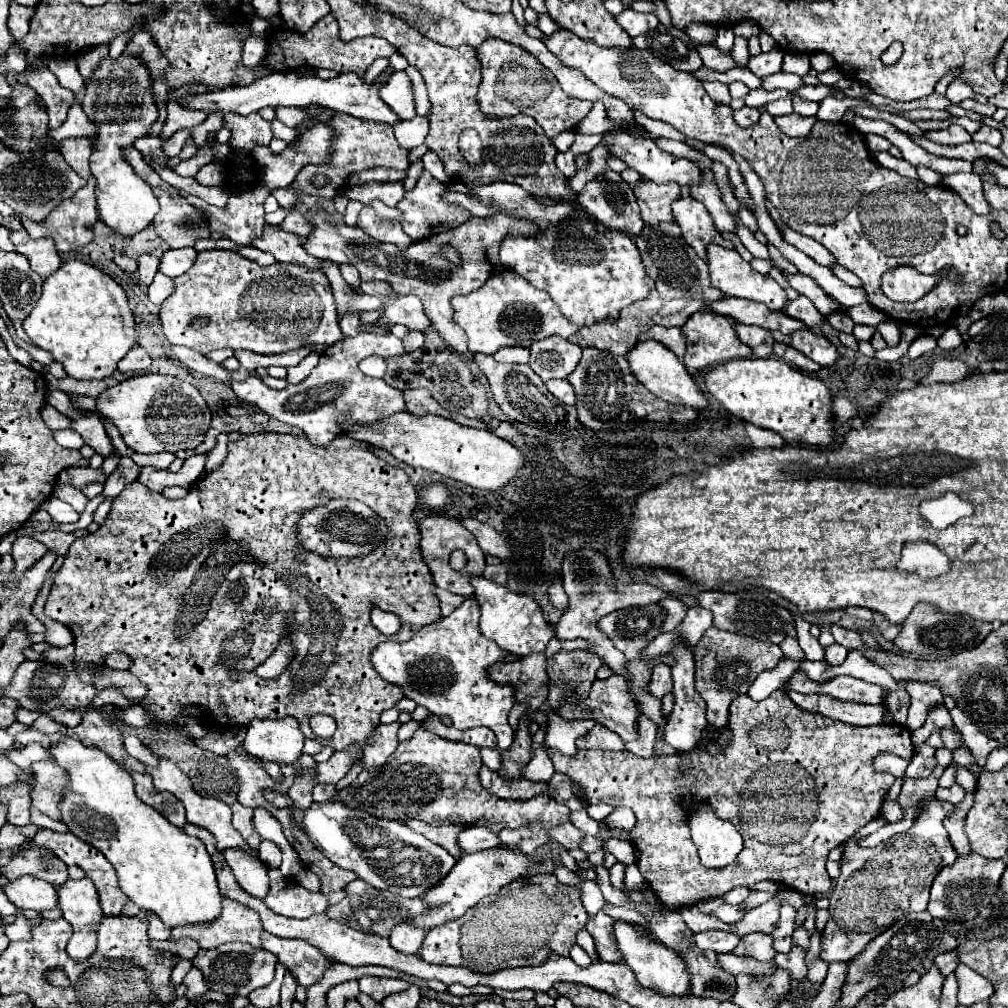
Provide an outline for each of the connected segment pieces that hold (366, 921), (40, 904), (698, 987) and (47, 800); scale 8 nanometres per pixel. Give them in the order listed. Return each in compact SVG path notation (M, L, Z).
M353 880L347 886L353 914L363 928L389 936L391 928L411 920L425 910L421 900L403 900L391 892L381 892L363 880Z
M23 876L15 882L5 884L3 892L19 910L31 908L43 912L57 908L57 890L49 886L49 882L41 882L39 878L33 876Z
M693 946L683 954L683 962L687 964L687 970L691 974L691 992L695 996L715 998L715 1000L733 998L737 990L735 976L731 976L721 968L715 952L695 950Z
M35 762L31 768L37 778L37 784L31 788L33 806L49 818L61 820L59 804L69 786L69 774L65 774L55 762Z

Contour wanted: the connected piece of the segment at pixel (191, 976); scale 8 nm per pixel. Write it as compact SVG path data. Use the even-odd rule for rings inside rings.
M191 968L191 970L189 970L189 974L185 976L183 984L187 986L185 998L193 998L193 996L197 996L197 994L207 992L207 988L205 988L205 980L203 980L203 974L201 974L197 968Z

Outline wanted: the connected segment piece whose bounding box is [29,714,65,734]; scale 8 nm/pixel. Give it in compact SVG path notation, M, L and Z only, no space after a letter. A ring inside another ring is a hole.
M41 714L41 716L37 718L37 722L33 722L33 726L29 726L29 728L37 728L37 730L41 730L43 734L53 734L53 732L63 730L65 726L63 726L61 722L57 722L57 720L53 720L51 716Z

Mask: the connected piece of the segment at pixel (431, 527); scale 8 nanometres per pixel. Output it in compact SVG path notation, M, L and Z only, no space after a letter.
M425 516L419 522L419 530L421 530L421 556L425 558L425 564L429 566L435 584L441 586L443 590L449 590L453 594L461 594L461 596L471 596L473 594L473 586L469 584L469 578L463 578L463 574L457 574L455 570L451 570L449 566L449 554L459 548L467 554L467 566L465 572L471 574L483 574L485 570L485 554L483 550L477 546L477 540L473 538L473 534L469 530L465 530L465 526L461 526L459 520L451 518L451 516Z

